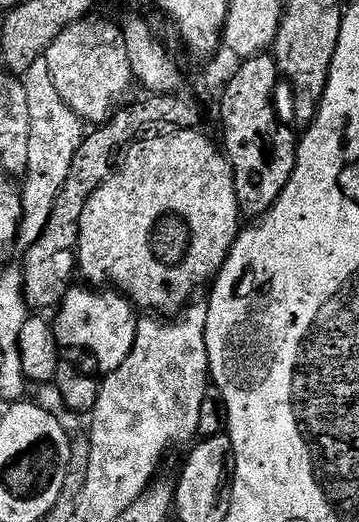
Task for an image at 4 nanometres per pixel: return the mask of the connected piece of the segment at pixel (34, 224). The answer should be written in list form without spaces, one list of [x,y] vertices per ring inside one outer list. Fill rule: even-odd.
[[[39,56],[30,66],[30,70],[22,73],[26,102],[30,109],[30,158],[28,171],[23,173],[22,214],[20,224],[16,227],[17,253],[23,254],[42,238],[46,230],[46,222],[50,222],[50,210],[54,210],[58,194],[62,190],[62,182],[66,182],[66,174],[70,174],[70,162],[74,162],[74,154],[78,154],[78,146],[82,146],[86,135],[86,125],[80,116],[62,102],[58,90],[54,90],[54,78],[50,78],[50,62]]]

